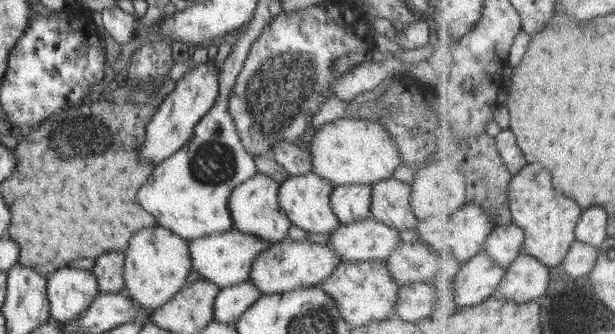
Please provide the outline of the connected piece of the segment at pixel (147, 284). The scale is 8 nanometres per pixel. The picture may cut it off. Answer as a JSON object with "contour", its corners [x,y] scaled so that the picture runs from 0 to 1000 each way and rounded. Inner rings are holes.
{"contour":[[[252,674],[244,683],[226,686],[210,719],[203,746],[203,790],[200,790],[200,835],[207,883],[223,907],[223,931],[233,925],[249,937],[301,853],[304,826],[312,811],[311,757],[307,757],[307,719],[285,704],[285,698]]]}

